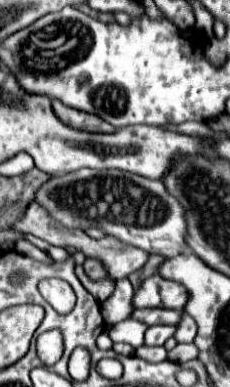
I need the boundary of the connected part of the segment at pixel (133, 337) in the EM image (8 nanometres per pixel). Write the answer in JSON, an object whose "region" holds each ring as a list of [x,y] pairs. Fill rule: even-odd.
{"region":[[[128,318],[122,320],[118,324],[112,326],[112,330],[106,330],[108,336],[112,338],[112,342],[126,342],[134,348],[140,348],[144,344],[144,330],[148,328],[148,324],[136,320],[136,318]]]}

